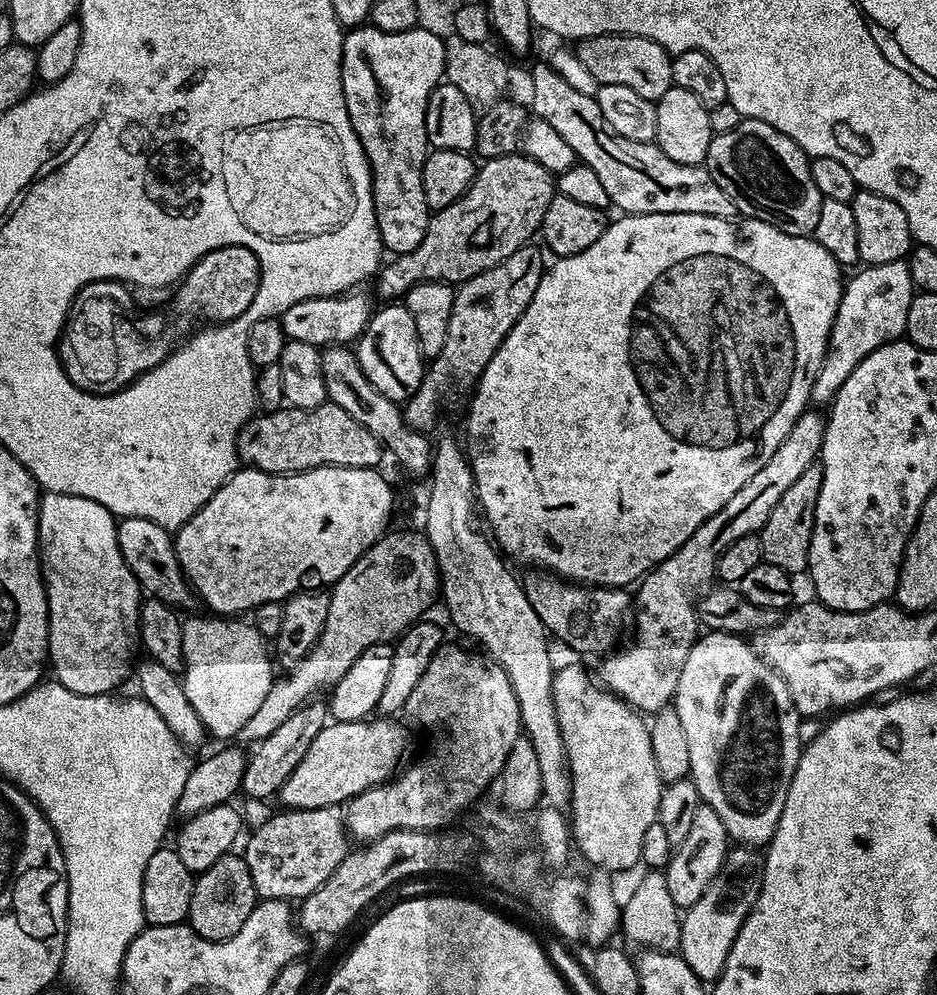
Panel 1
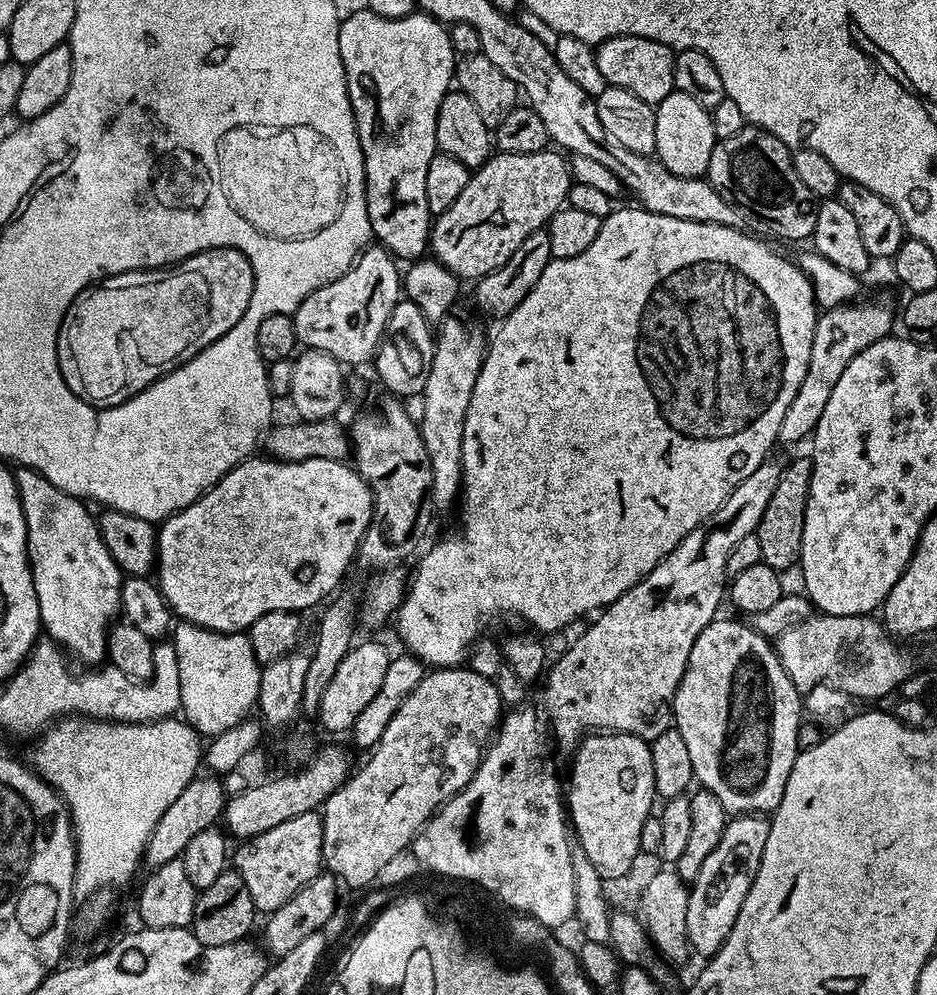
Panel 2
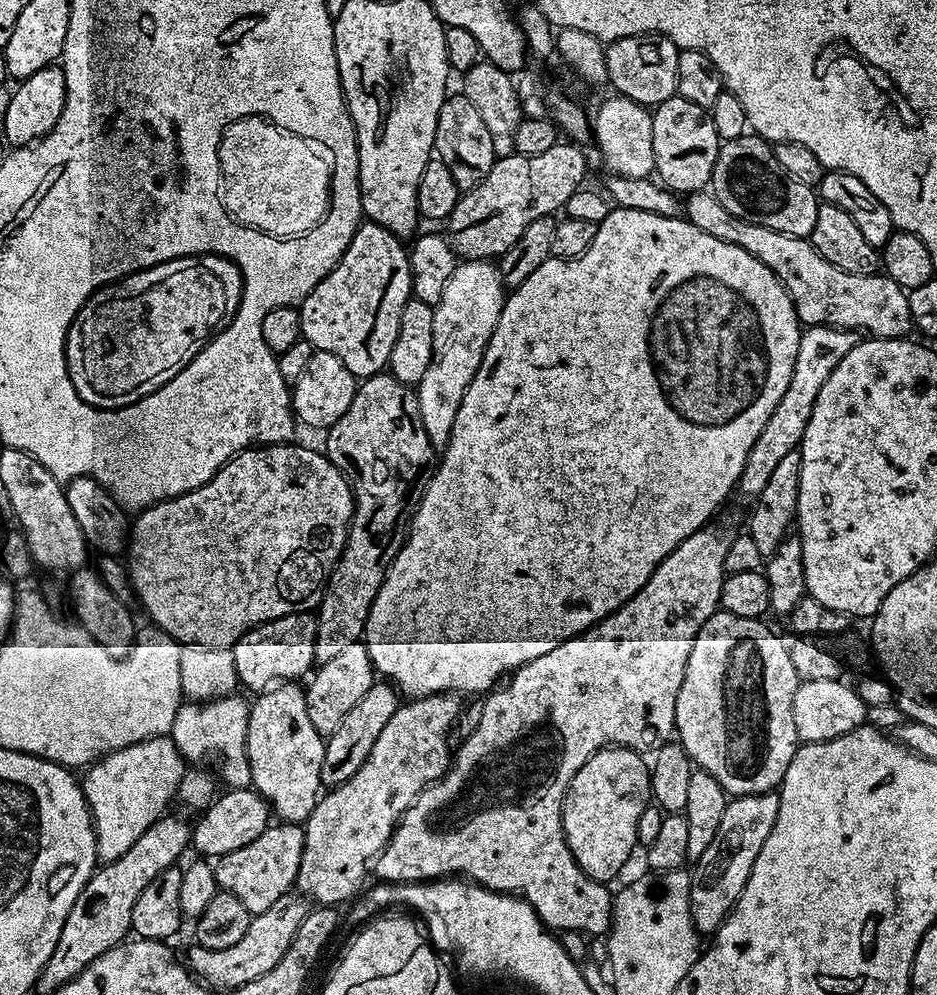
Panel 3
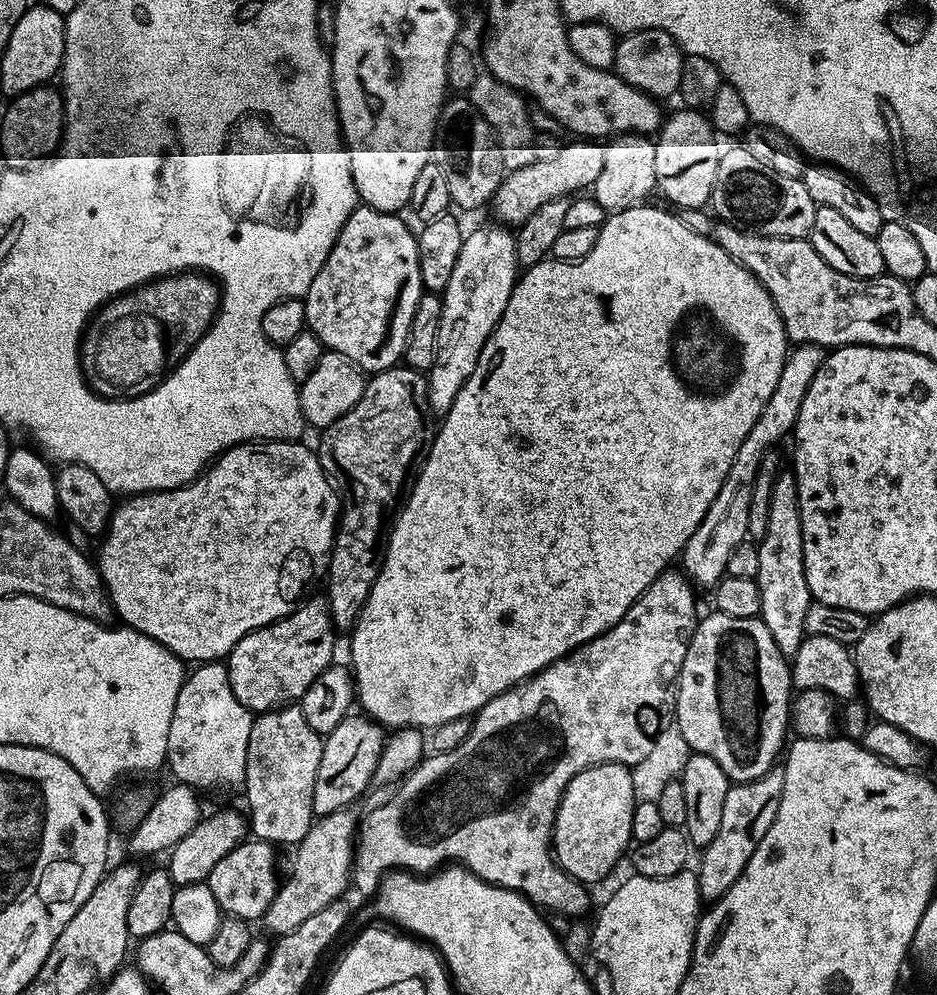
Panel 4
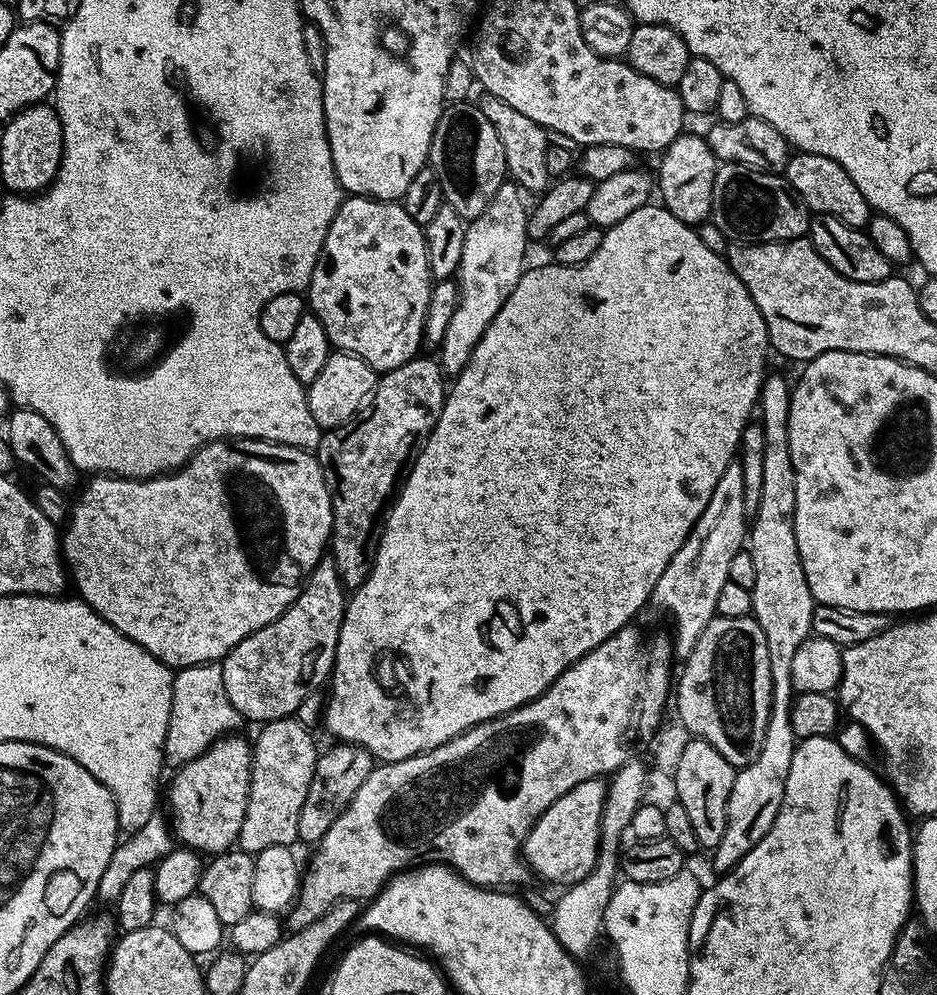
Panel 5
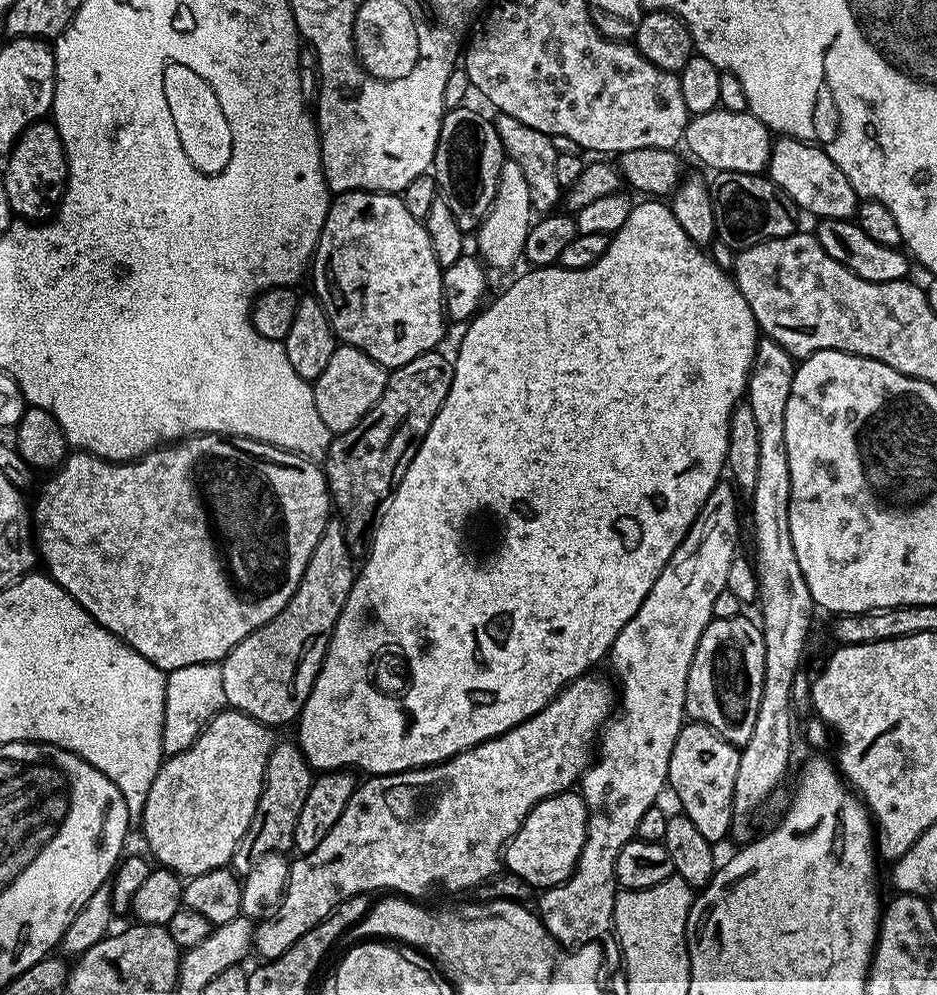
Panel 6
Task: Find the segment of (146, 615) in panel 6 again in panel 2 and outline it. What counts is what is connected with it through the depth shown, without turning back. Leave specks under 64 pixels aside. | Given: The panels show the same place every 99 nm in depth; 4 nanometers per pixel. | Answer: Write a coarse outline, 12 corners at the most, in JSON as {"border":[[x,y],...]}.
{"border":[[234,466],[159,525],[181,621],[327,601],[372,517],[355,467]]}

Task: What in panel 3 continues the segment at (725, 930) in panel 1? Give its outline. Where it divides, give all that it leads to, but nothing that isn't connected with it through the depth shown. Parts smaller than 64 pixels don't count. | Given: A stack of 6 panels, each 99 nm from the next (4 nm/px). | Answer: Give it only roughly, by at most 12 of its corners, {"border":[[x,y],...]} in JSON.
{"border":[[776,790],[729,799],[690,872],[690,918],[714,934],[774,830]]}

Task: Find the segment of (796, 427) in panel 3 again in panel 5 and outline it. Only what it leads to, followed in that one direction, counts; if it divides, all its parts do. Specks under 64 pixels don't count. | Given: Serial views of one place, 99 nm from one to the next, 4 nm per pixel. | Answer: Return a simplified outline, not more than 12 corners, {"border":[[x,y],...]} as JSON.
{"border":[[726,466],[651,603],[688,657],[745,547],[742,466]]}

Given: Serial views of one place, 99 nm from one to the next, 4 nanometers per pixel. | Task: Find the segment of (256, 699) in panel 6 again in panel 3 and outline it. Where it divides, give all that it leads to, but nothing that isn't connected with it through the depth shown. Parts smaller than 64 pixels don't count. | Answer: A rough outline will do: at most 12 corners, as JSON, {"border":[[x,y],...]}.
{"border":[[286,614],[231,651],[252,694],[313,671],[316,617]]}

